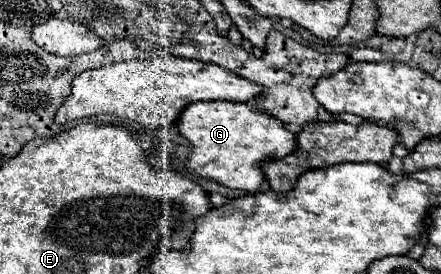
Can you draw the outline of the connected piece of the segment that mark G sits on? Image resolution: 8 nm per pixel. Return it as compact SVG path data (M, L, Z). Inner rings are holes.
M213 100L189 104L181 112L177 128L193 146L187 170L203 178L217 180L227 188L239 188L251 194L255 194L265 180L261 164L269 158L285 158L297 146L295 134L289 132L283 122L241 102Z

